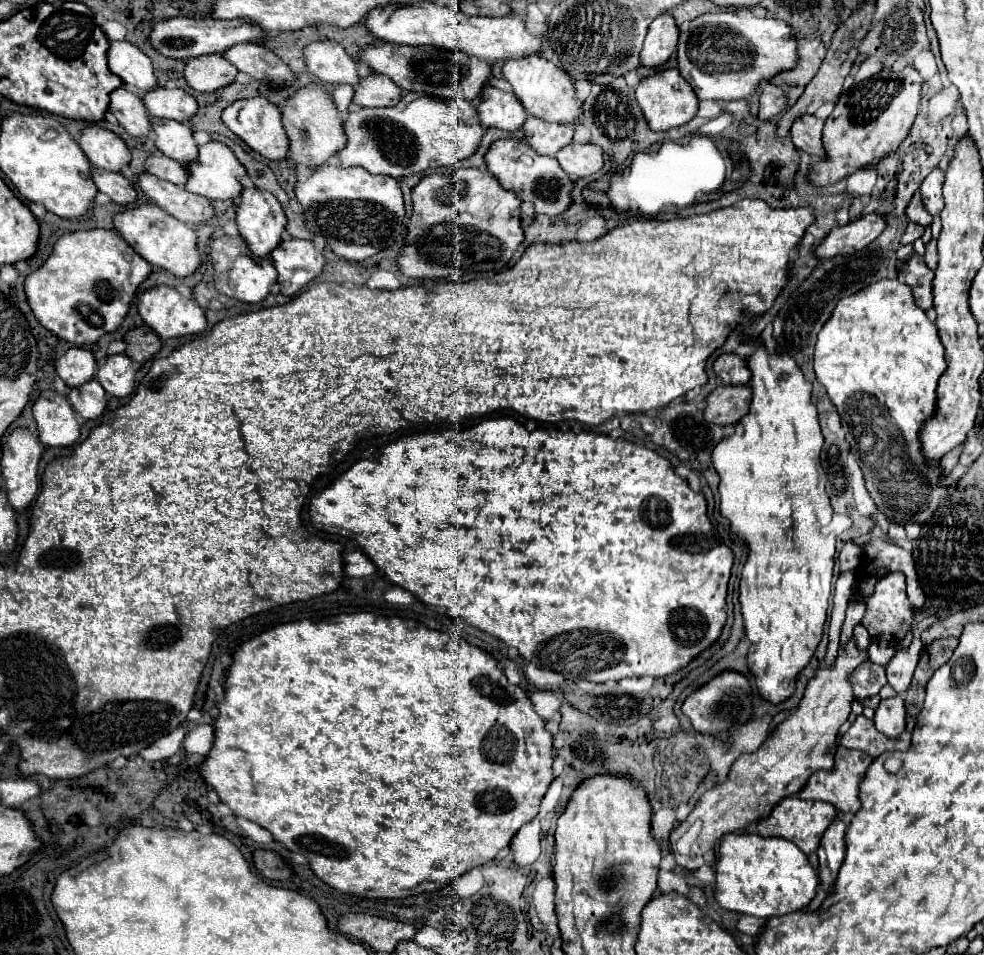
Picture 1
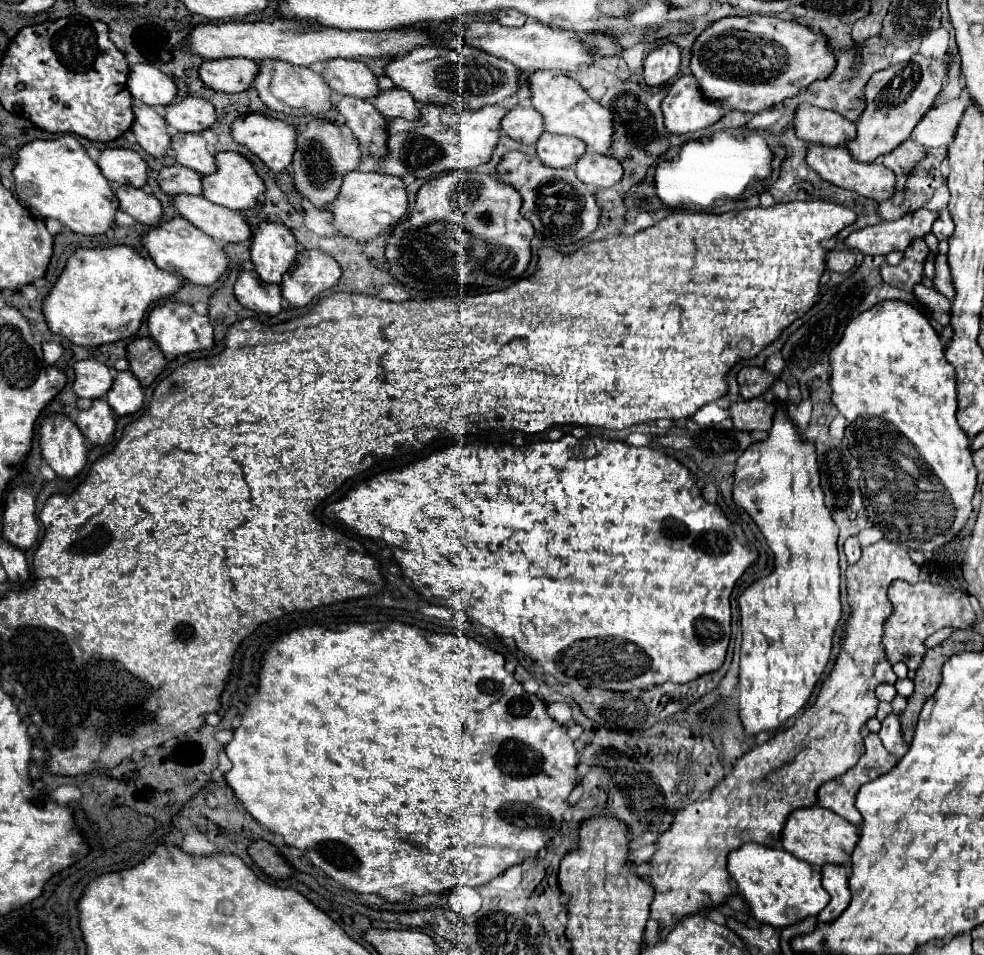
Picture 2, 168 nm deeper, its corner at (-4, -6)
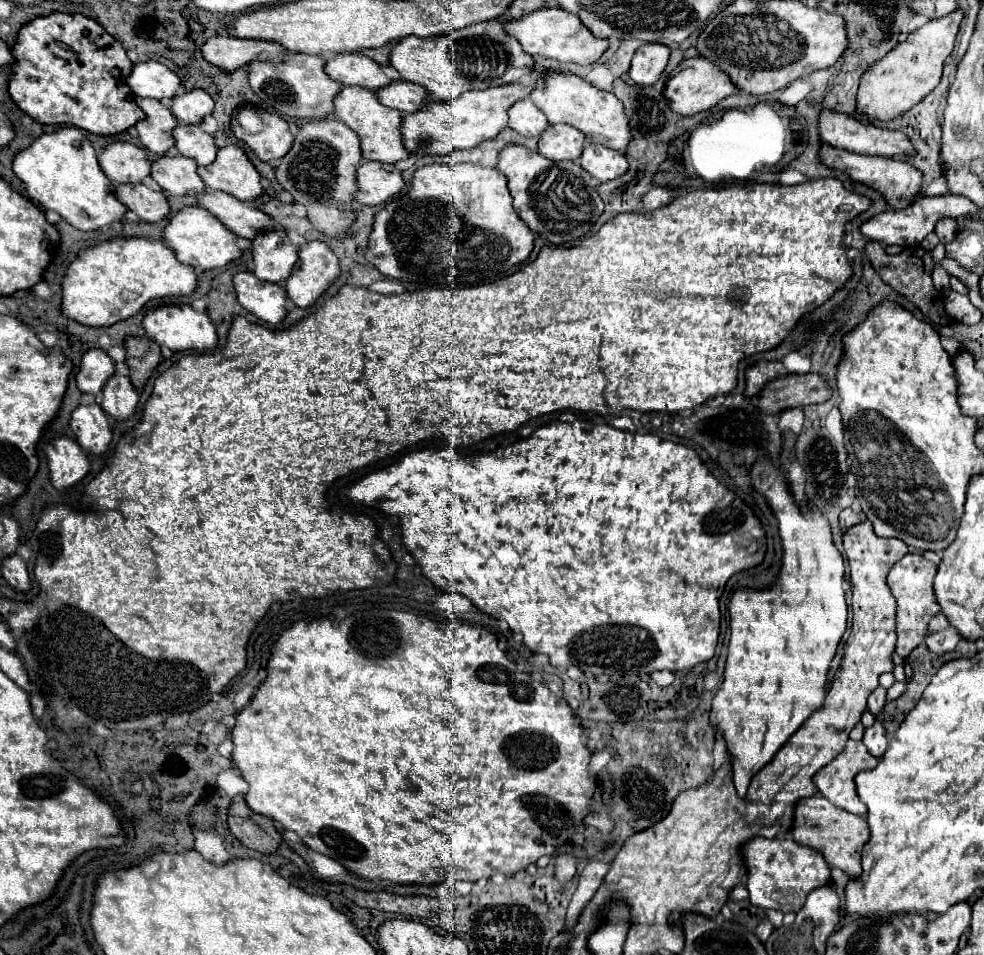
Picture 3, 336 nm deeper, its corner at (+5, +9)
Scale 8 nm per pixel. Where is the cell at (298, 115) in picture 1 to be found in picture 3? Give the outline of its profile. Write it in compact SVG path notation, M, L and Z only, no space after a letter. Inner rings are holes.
M335 118L313 120L301 126L299 134L295 136L293 148L285 158L281 158L281 164L277 166L277 180L287 192L291 192L295 202L307 208L307 218L315 226L315 230L323 232L329 238L349 236L355 224L353 196L359 188L355 176L361 160L363 156L359 138L355 136L355 132L351 132L351 128Z

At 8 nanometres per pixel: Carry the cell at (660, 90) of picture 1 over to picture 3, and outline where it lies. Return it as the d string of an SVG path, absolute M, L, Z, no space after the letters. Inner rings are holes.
M696 56L685 59L671 75L671 78L667 80L665 96L667 96L667 102L671 104L673 112L679 112L681 116L693 116L693 114L699 114L703 110L713 108L723 98L735 94L735 90L737 90L735 84L731 82L731 78L723 70L719 70L719 66L711 64L703 56Z

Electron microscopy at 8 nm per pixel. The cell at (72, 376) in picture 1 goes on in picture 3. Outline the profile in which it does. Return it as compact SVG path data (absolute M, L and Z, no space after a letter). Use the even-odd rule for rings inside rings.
M89 350L81 360L77 372L77 386L85 394L99 394L103 384L115 374L115 362L103 350Z

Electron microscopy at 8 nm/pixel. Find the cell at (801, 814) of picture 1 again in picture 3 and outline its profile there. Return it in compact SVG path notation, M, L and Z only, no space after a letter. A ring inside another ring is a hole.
M815 794L807 800L801 800L795 808L795 820L793 820L793 838L799 844L819 848L823 856L827 856L827 864L841 868L847 876L859 878L861 876L861 850L869 840L869 824L865 818L849 814L847 810L837 808L829 800L825 800L821 794Z

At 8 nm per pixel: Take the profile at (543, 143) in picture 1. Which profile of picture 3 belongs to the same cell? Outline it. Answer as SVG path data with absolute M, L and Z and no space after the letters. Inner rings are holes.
M555 124L539 138L539 152L551 160L579 160L585 148L585 136L573 126Z

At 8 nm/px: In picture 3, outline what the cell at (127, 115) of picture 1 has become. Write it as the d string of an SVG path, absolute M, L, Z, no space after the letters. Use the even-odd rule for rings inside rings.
M137 100L137 104L145 112L143 122L139 120L135 126L141 144L149 152L165 156L175 146L175 138L171 132L179 124L177 118L159 100Z

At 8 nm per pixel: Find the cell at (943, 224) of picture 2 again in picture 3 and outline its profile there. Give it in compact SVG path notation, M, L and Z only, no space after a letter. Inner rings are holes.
M941 220L941 222L939 222L939 228L935 228L935 234L939 236L939 240L941 240L943 244L953 242L959 232L961 232L961 228L959 228L959 224L957 224L955 220Z

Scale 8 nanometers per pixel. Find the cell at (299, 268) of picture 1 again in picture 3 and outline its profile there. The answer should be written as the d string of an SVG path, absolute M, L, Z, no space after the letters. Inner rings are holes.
M313 240L299 250L295 272L285 280L287 296L299 308L309 308L339 276L339 260L325 242Z

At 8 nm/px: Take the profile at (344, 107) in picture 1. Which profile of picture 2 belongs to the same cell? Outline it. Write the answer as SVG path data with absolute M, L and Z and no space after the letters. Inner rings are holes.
M342 97L336 105L340 115L346 117L346 125L358 137L360 145L370 151L370 155L386 153L386 117L380 117L378 111L358 97Z

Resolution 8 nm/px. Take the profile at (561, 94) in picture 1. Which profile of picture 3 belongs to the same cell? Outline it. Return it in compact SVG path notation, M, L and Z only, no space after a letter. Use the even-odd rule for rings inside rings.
M547 72L539 78L539 86L529 96L539 110L545 112L549 124L569 124L579 128L589 144L601 144L613 148L617 152L625 152L631 140L629 118L625 114L623 104L611 94L597 90L589 82L561 72Z

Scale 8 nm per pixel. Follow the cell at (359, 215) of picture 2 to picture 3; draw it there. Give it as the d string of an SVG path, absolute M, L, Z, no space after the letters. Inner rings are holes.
M363 160L357 170L357 182L359 192L355 194L355 202L365 206L377 206L379 202L387 202L405 186L401 170L397 170L393 164L367 160Z

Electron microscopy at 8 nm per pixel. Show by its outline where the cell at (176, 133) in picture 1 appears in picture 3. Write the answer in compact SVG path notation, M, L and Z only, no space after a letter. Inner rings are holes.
M177 126L175 132L175 146L177 150L183 154L183 156L189 156L193 160L197 160L199 166L209 166L215 156L217 156L217 146L215 146L215 140L213 136L205 134L201 130L201 126Z

